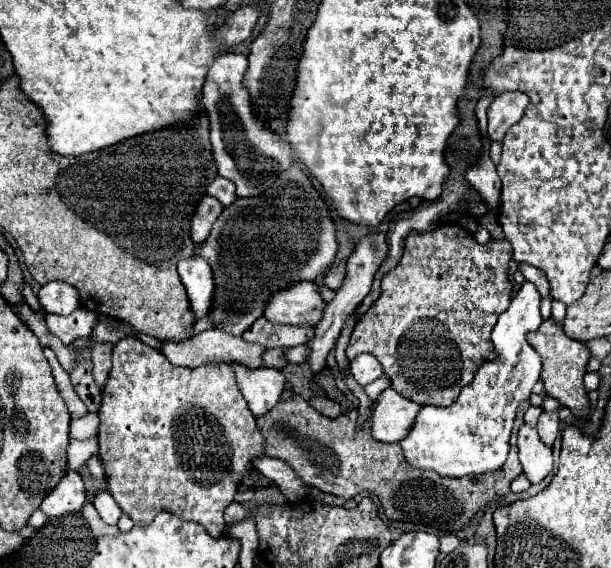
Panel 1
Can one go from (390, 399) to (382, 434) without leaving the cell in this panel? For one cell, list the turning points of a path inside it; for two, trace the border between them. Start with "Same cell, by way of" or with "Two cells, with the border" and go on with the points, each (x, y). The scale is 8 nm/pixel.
Same cell, by way of (380, 432)

